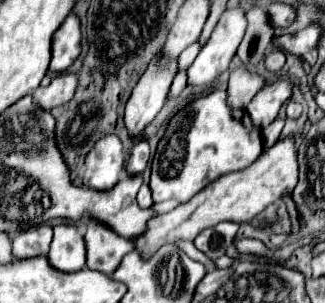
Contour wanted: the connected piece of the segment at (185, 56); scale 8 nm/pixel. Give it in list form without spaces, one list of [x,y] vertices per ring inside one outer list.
[[[190,45],[190,47],[186,47],[186,49],[180,53],[180,57],[178,57],[178,65],[180,65],[180,69],[190,67],[190,65],[192,65],[192,61],[196,59],[198,51],[200,51],[200,47],[198,47],[198,45]]]

